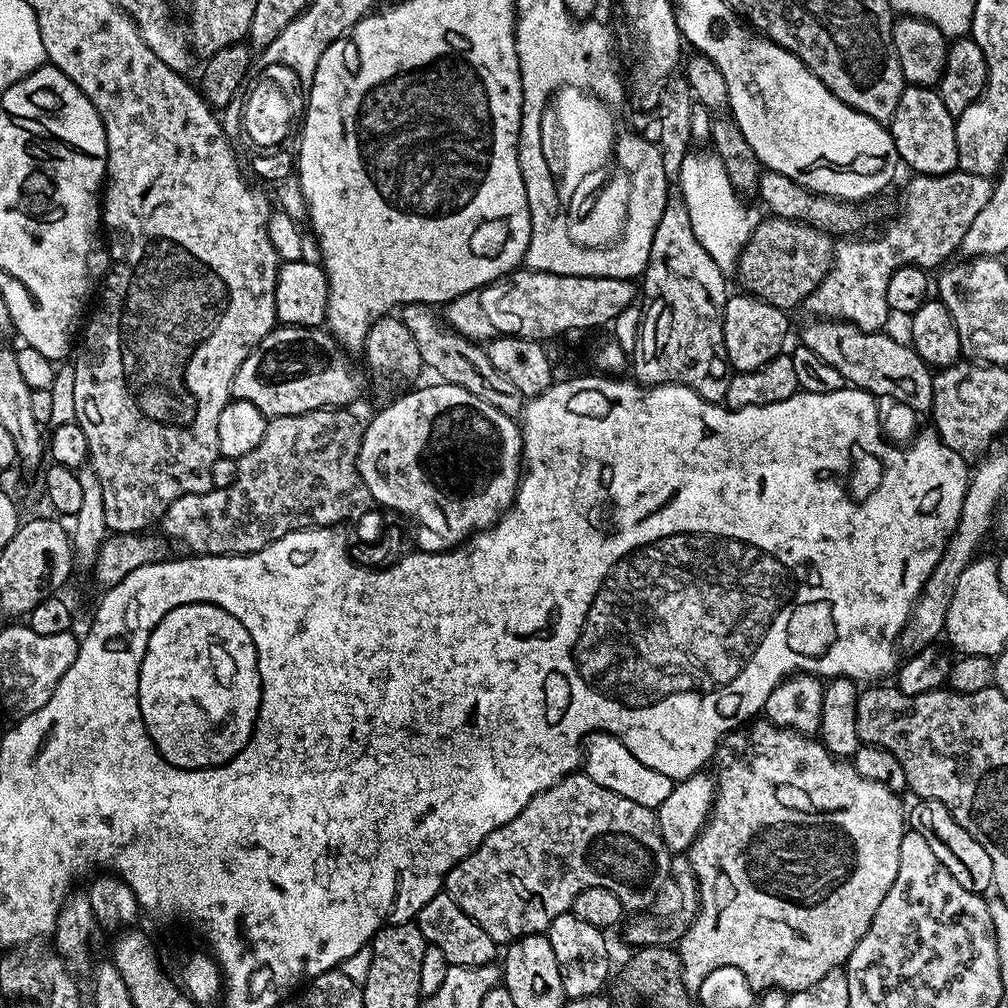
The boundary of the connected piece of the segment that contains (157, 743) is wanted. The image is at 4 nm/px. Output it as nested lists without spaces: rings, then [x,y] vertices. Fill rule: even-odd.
[[[184,603],[182,606],[170,610],[170,614],[166,614],[162,618],[162,622],[158,622],[158,626],[154,626],[154,630],[150,634],[148,649],[140,663],[140,673],[138,674],[138,706],[142,710],[142,722],[146,726],[146,730],[154,742],[154,746],[162,754],[162,758],[166,758],[166,762],[179,768],[216,768],[219,764],[226,764],[229,760],[234,759],[247,746],[258,718],[261,687],[256,647],[246,626],[242,626],[242,622],[238,622],[238,618],[234,618],[234,614],[213,604]]]

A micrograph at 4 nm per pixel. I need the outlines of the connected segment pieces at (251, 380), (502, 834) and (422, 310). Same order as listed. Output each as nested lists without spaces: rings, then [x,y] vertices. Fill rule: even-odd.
[[[277,326],[266,334],[266,338],[262,338],[262,342],[258,342],[258,346],[252,349],[249,356],[242,362],[242,366],[238,366],[238,370],[234,374],[234,382],[230,386],[230,392],[235,399],[254,402],[254,406],[258,406],[258,410],[262,410],[262,414],[269,418],[273,416],[289,416],[290,414],[306,414],[310,410],[318,410],[329,406],[352,406],[352,403],[364,392],[364,376],[366,380],[366,372],[363,367],[360,367],[361,369],[352,368],[348,356],[349,353],[336,343],[336,337],[323,327],[293,328],[291,326]]]
[[[573,774],[534,797],[518,818],[496,828],[466,859],[459,860],[448,871],[444,888],[497,946],[507,946],[520,936],[547,933],[550,922],[558,914],[569,911],[574,898],[582,890],[590,890],[590,886],[614,890],[626,910],[643,909],[640,907],[647,902],[648,891],[667,877],[671,861],[653,809],[638,806],[638,802],[630,802],[630,798],[598,786],[588,776]]]
[[[405,304],[398,312],[400,321],[406,326],[406,330],[410,330],[410,335],[418,346],[418,354],[422,354],[424,368],[433,368],[443,383],[462,386],[470,390],[470,394],[482,398],[482,402],[490,402],[490,406],[502,410],[507,416],[515,417],[521,411],[522,397],[507,378],[498,374],[498,369],[494,362],[490,362],[487,351],[477,341],[446,330],[441,317],[432,312],[435,311],[426,304]]]

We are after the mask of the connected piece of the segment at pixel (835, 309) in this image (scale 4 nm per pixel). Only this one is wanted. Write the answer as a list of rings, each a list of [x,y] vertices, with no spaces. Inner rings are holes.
[[[959,170],[941,176],[916,174],[911,178],[904,188],[904,205],[896,220],[885,226],[884,236],[877,240],[844,238],[835,245],[832,269],[803,303],[813,317],[856,324],[864,332],[881,331],[890,317],[886,289],[894,270],[907,264],[919,264],[925,270],[939,269],[949,259],[947,256],[959,249],[966,230],[990,202],[994,185],[989,177]]]

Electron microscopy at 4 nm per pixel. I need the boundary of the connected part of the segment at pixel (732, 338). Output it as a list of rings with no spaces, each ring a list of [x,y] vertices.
[[[729,295],[724,307],[722,338],[726,346],[726,358],[729,365],[736,372],[749,372],[750,370],[758,370],[758,366],[766,366],[766,362],[770,362],[775,356],[781,355],[785,351],[784,339],[788,336],[789,313],[778,306],[770,306],[770,302],[762,302],[757,296],[739,295]]]

